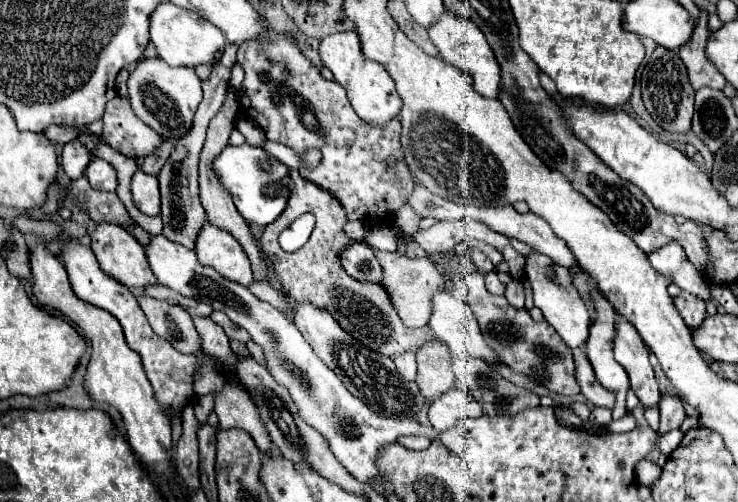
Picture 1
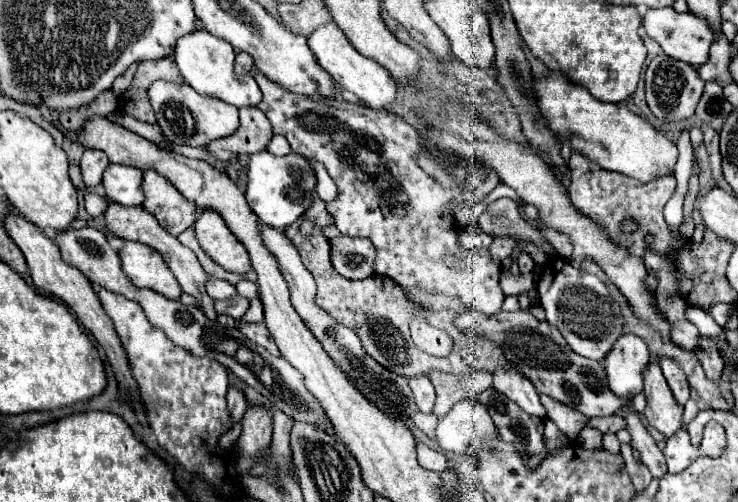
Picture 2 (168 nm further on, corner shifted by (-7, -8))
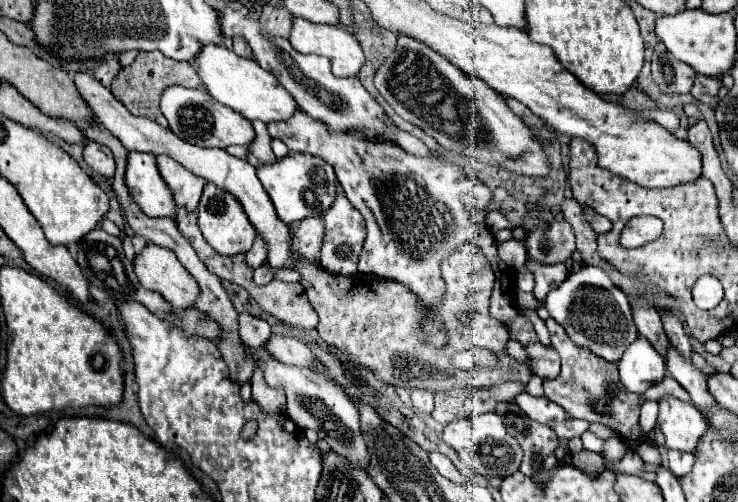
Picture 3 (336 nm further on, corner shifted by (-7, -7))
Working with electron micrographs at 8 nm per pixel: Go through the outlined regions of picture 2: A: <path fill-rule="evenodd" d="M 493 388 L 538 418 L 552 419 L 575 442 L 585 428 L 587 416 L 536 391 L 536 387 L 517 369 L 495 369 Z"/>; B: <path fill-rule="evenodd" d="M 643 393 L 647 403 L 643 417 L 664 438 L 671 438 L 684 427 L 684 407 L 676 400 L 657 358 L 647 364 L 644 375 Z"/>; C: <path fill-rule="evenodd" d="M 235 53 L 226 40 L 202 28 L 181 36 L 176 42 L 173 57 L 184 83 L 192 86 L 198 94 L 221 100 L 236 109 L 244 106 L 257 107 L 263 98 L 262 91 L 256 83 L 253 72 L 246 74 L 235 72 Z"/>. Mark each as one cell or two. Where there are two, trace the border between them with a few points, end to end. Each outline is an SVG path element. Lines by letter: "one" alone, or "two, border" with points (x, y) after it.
A: two, border (539, 393), (538, 399), (545, 408), (547, 418)
B: one
C: one

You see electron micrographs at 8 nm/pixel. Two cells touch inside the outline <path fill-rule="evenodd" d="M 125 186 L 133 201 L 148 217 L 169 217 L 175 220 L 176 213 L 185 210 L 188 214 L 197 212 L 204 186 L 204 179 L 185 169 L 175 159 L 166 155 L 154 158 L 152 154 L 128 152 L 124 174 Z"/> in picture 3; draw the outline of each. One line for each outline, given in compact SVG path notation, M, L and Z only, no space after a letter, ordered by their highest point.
M128 152L124 181L130 197L148 217L175 220L172 192L161 180L154 155Z
M166 155L156 158L156 166L169 191L172 192L175 212L185 210L188 214L197 212L204 186L204 179L194 175L189 169L185 169L175 159Z

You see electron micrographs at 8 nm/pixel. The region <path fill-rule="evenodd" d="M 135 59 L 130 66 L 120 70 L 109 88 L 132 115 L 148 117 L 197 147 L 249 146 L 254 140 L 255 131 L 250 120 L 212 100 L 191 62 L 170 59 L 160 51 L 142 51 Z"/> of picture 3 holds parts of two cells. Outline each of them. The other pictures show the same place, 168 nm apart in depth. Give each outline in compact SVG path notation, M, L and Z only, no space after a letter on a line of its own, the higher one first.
M160 51L139 52L136 60L130 65L122 68L112 81L110 92L126 105L132 115L148 117L161 127L169 128L167 119L160 110L159 102L165 87L181 86L185 88L203 88L200 78L191 62L177 61L165 57Z
M165 87L159 102L169 129L183 141L206 148L225 148L232 145L249 146L254 140L250 120L230 107L212 100L204 88Z

